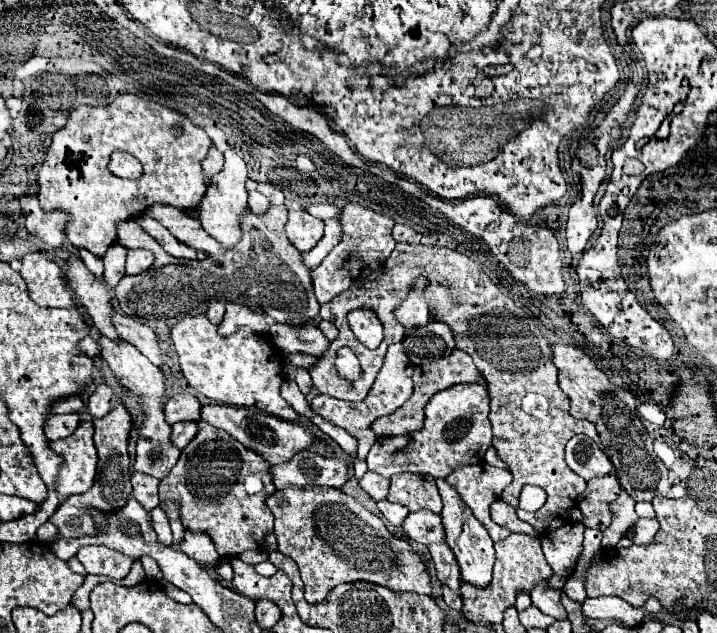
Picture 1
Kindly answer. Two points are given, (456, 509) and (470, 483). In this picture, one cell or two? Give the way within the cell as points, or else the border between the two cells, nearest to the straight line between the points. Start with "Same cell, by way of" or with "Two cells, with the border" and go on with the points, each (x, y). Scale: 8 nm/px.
Two cells, with the border (446, 479), (456, 489), (460, 498), (472, 509), (474, 516), (488, 530), (495, 543)

